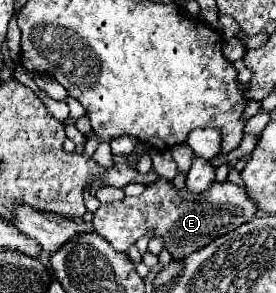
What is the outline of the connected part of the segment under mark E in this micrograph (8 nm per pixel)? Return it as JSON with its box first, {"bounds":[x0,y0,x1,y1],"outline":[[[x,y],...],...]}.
{"bounds":[92,177,258,259],"outline":[[[160,177],[158,181],[146,185],[140,197],[124,197],[122,201],[104,203],[94,211],[92,227],[102,235],[116,251],[126,251],[144,233],[162,239],[164,249],[170,251],[174,259],[184,259],[196,249],[202,249],[222,233],[230,233],[244,221],[256,215],[258,209],[250,205],[246,191],[230,181],[214,181],[204,193],[190,193],[188,187],[178,189],[172,181]]]}

